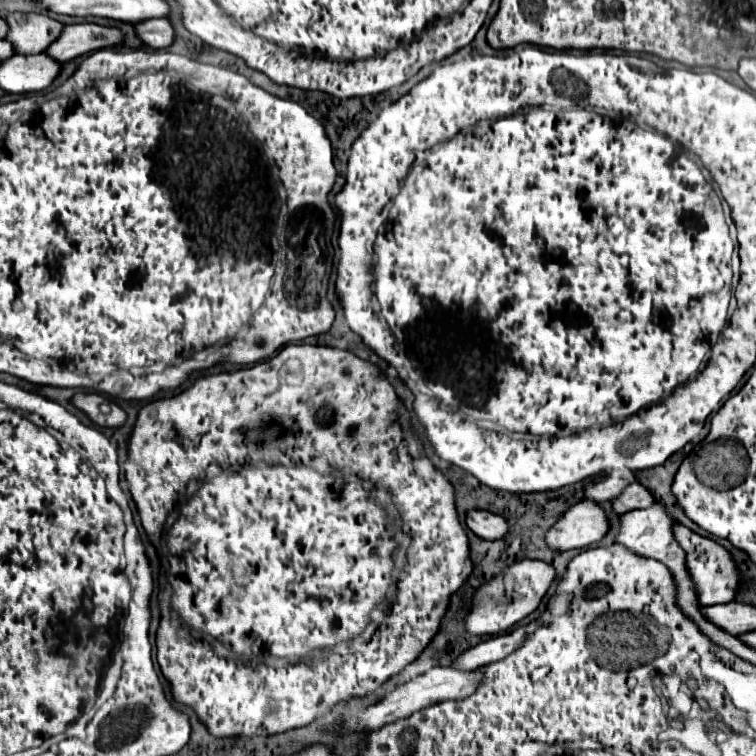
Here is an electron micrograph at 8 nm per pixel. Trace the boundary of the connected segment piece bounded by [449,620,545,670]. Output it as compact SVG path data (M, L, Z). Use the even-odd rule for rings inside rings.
M535 620L535 622L527 624L527 626L515 628L511 634L485 640L485 642L477 644L475 648L467 650L465 654L461 654L449 666L451 668L459 668L459 670L473 670L477 666L485 666L485 664L491 664L491 662L499 662L505 656L509 656L511 652L515 652L517 648L521 648L521 644L525 642L525 638L529 634L533 634L537 628L541 628L541 626L545 626L545 622L543 620Z

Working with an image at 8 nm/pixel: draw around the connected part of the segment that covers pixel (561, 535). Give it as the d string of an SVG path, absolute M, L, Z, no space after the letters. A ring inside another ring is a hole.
M583 500L571 506L547 532L547 544L553 550L587 548L597 544L607 534L607 530L609 518L605 510L593 500Z

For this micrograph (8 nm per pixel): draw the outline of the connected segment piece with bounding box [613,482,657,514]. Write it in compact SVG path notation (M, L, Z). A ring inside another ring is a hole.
M633 482L631 486L627 486L627 490L619 498L613 500L613 510L617 514L625 514L625 512L637 510L637 508L649 508L655 502L657 500L653 500L653 494L643 484Z

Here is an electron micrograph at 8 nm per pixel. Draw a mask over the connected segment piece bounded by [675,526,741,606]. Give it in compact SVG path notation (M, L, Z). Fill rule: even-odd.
M675 526L675 538L681 544L681 548L687 552L687 568L697 586L699 602L705 606L733 602L737 596L737 586L741 582L741 576L737 576L737 564L731 552L725 550L721 544L713 542L711 538L705 538L685 526Z

